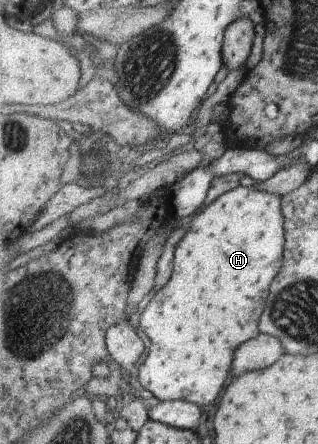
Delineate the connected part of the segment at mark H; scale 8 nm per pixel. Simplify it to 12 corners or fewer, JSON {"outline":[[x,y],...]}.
{"outline":[[279,194],[199,212],[139,312],[137,377],[204,408],[285,262]]}

